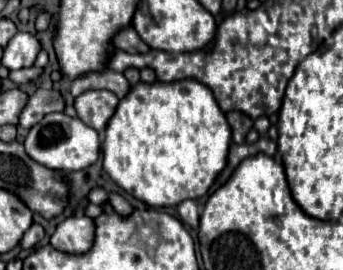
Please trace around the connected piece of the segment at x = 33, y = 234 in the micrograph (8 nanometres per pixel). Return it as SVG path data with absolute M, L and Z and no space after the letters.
M34 223L34 225L26 231L26 235L22 237L20 247L22 247L22 249L32 249L32 247L42 239L42 237L44 237L44 229L42 229L42 225Z

